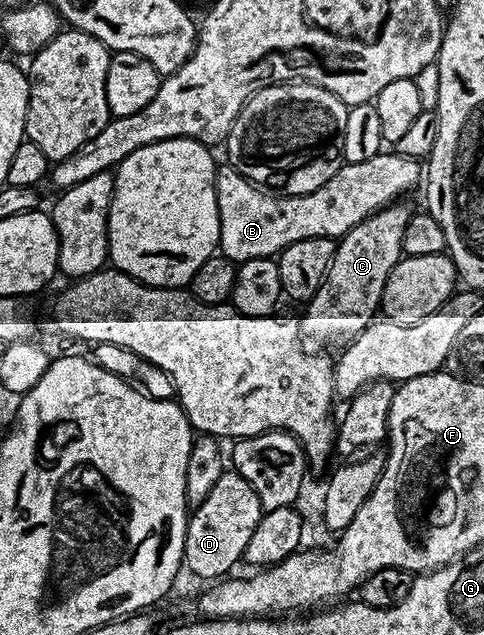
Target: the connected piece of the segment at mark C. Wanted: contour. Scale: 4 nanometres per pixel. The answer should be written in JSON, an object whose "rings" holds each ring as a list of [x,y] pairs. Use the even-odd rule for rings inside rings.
{"rings":[[[400,206],[381,208],[351,228],[345,236],[339,237],[326,278],[312,299],[307,301],[308,313],[302,316],[305,333],[309,332],[324,344],[347,346],[367,324],[372,323],[380,308],[386,278],[404,251],[402,234],[410,212],[396,207]]]}

